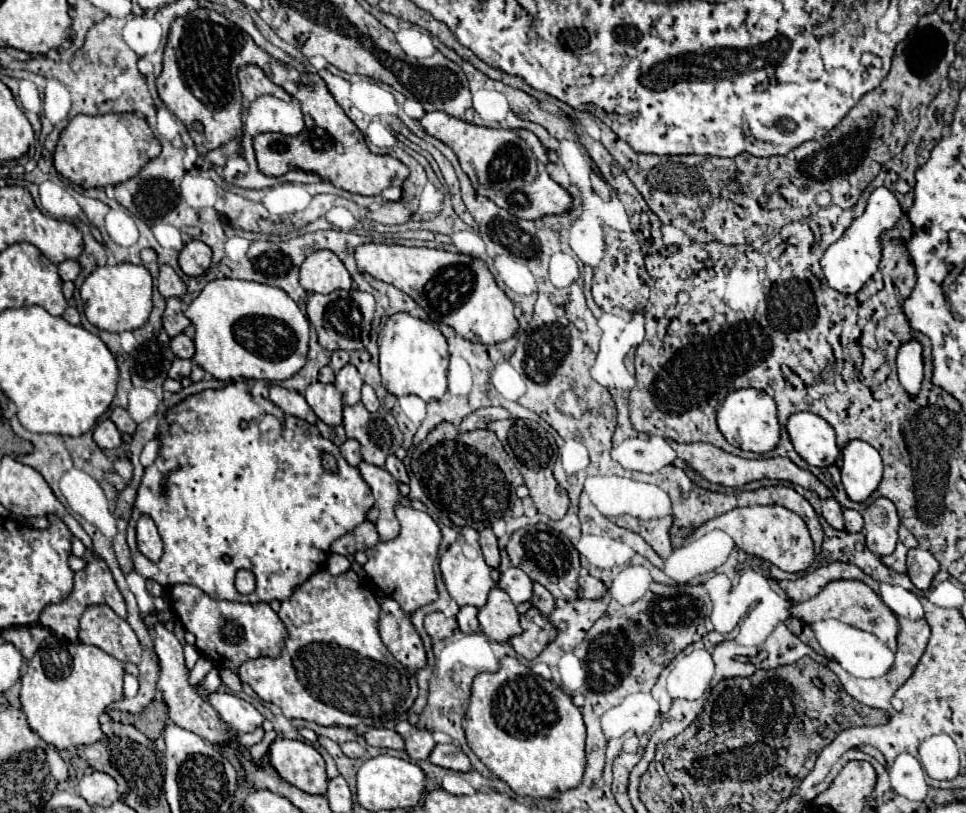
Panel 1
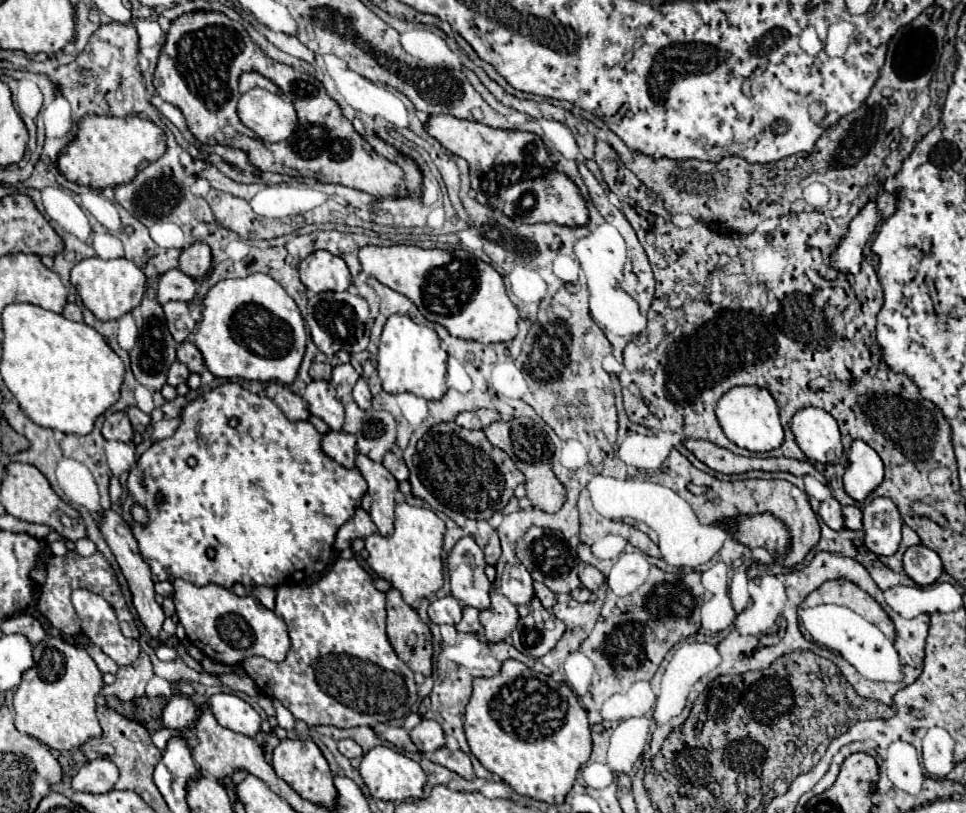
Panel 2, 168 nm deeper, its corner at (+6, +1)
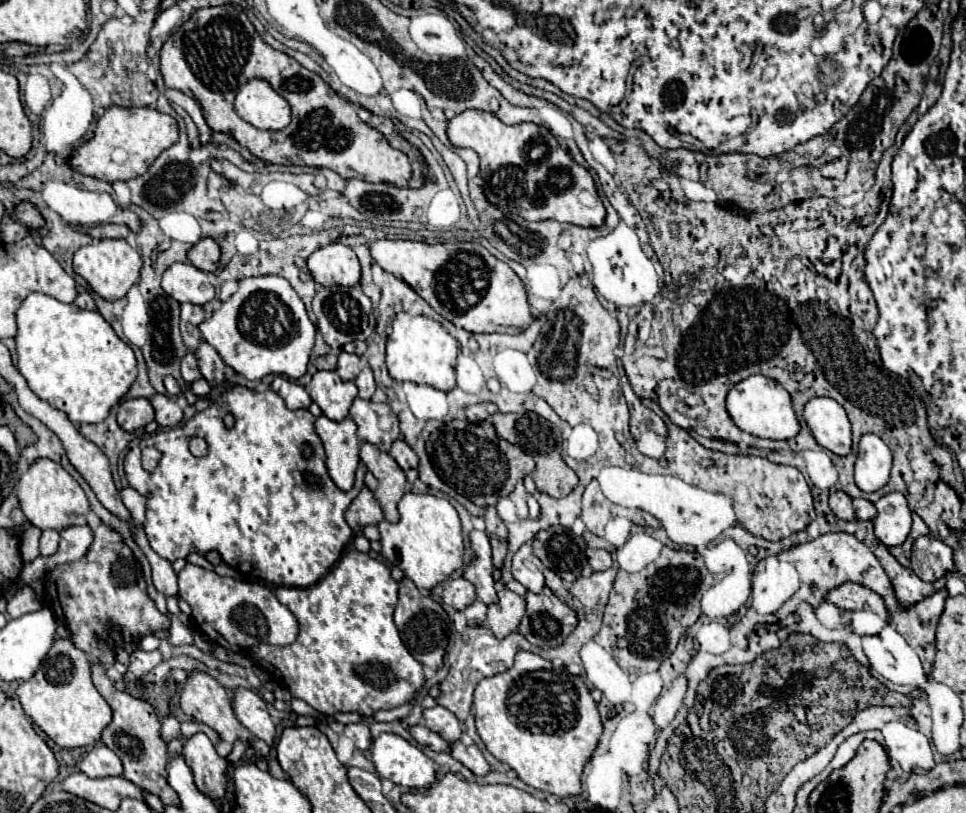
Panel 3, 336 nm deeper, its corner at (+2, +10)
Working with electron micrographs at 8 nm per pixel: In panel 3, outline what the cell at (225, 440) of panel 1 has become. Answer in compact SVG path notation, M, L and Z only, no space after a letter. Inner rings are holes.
M232 384L218 400L206 410L196 412L188 422L166 432L156 432L136 448L130 448L124 470L128 484L138 494L148 496L144 532L158 556L176 562L178 558L186 560L192 552L204 556L216 550L230 568L276 586L312 586L332 568L342 548L352 538L344 512L362 490L366 474L366 466L360 462L352 490L344 492L334 486L326 474L324 448L314 430L314 416L308 410L288 410L274 390L256 392L238 384ZM228 412L236 416L232 428L224 426L224 416ZM192 436L206 440L208 454L204 458L190 454L188 442ZM140 446L156 446L162 454L152 474L144 472L140 466ZM304 446L312 446L312 456L304 456ZM308 476L316 476L320 482L312 484Z

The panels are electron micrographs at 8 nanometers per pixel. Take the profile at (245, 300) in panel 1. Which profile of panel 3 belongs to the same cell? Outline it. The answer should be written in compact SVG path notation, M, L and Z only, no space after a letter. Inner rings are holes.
M282 276L242 278L238 290L198 328L224 364L248 380L262 380L268 374L294 380L304 376L316 334L316 326L306 316L304 302Z

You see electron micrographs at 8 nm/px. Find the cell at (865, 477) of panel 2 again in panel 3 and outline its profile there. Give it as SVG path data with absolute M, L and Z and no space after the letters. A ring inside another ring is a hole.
M864 434L854 464L856 486L862 492L874 492L882 488L890 478L890 468L892 468L890 448L876 434Z

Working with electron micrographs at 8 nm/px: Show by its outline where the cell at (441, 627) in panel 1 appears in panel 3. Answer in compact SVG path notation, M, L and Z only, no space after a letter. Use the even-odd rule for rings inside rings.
M454 578L454 580L448 580L448 584L444 586L442 600L456 610L464 610L466 606L470 606L476 600L476 592L468 580Z

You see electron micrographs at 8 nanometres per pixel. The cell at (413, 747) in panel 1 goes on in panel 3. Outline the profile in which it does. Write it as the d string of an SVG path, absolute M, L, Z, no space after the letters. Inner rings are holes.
M434 706L434 708L424 710L424 712L422 712L422 724L424 724L428 730L436 732L438 736L442 736L442 738L444 738L446 742L450 742L450 744L456 742L456 740L460 738L460 734L462 734L456 716L454 716L450 710L442 708L442 706Z

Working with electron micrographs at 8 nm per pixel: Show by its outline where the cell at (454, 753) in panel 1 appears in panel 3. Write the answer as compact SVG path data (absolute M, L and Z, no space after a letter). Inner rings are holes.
M454 742L454 744L450 744L450 754L458 762L462 762L470 772L474 772L476 776L486 776L490 772L490 766L484 760L484 756L482 756L482 752L478 750L476 744L464 746L462 742Z

